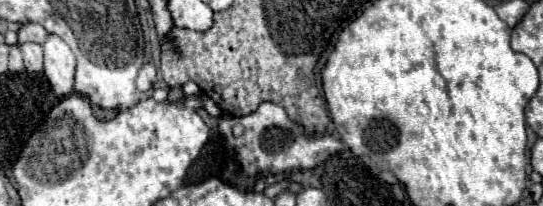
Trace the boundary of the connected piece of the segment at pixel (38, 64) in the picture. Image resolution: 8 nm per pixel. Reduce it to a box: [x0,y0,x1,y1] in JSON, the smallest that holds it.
[19,43,43,71]

